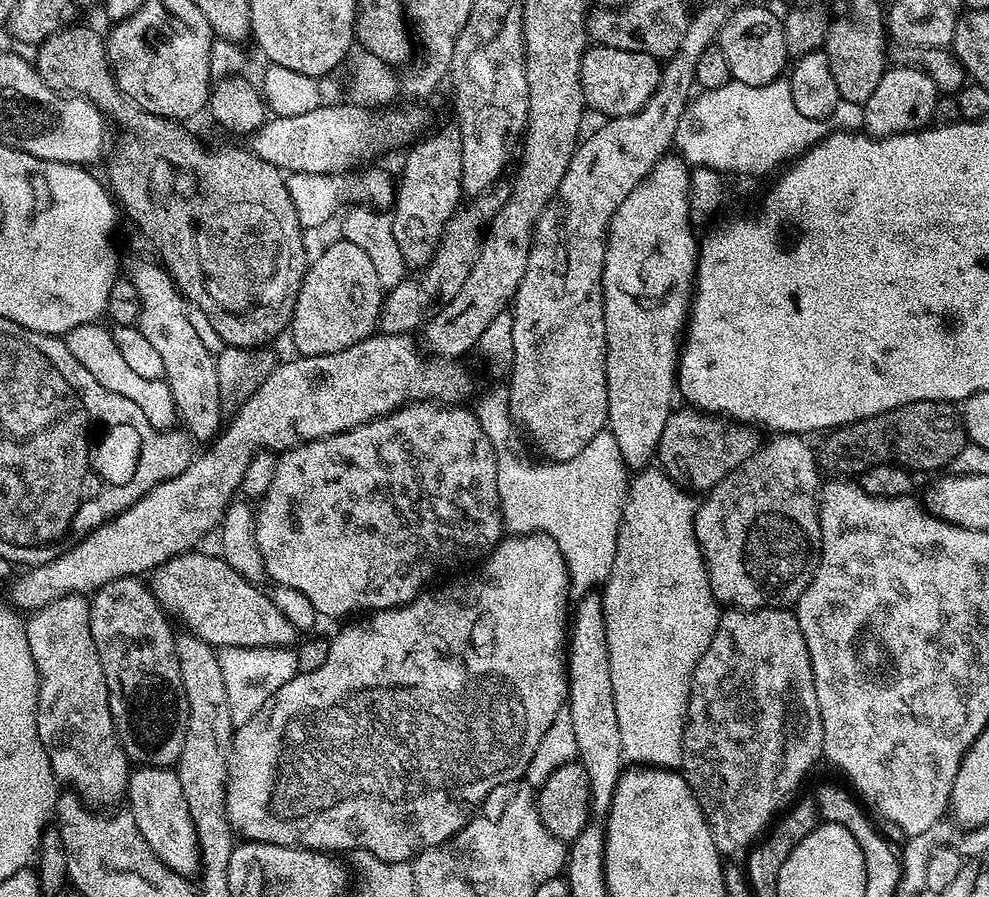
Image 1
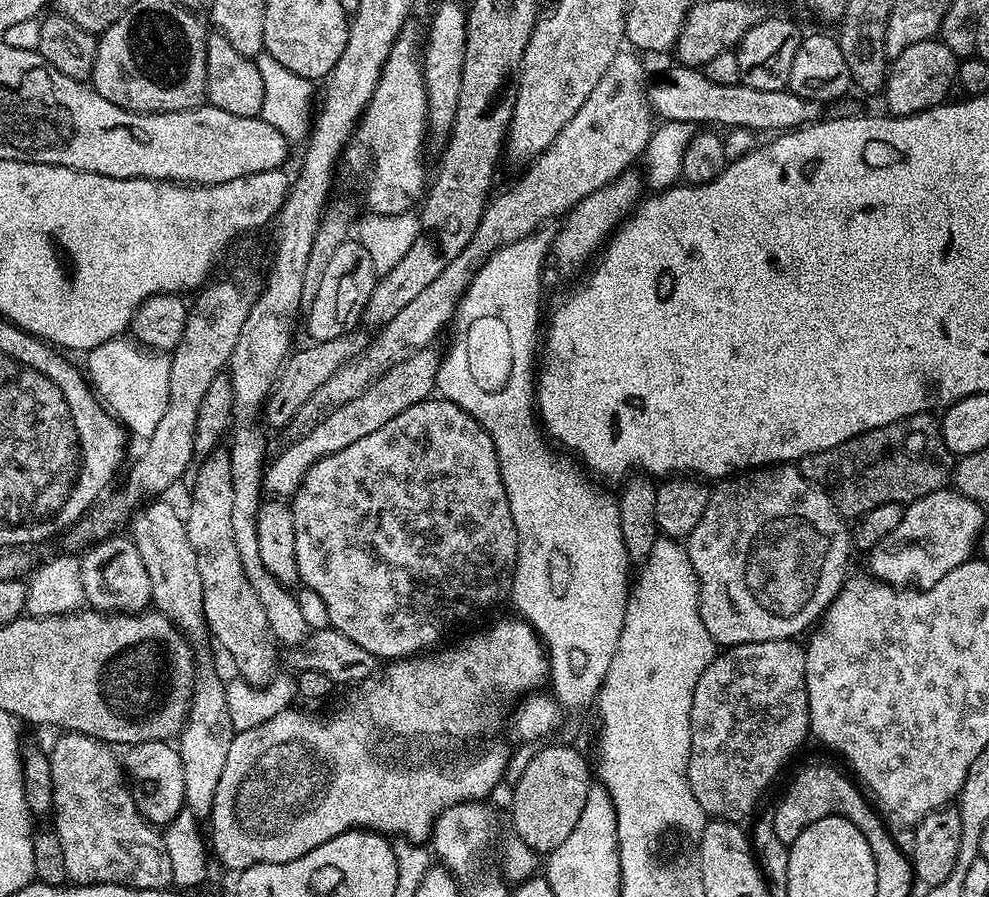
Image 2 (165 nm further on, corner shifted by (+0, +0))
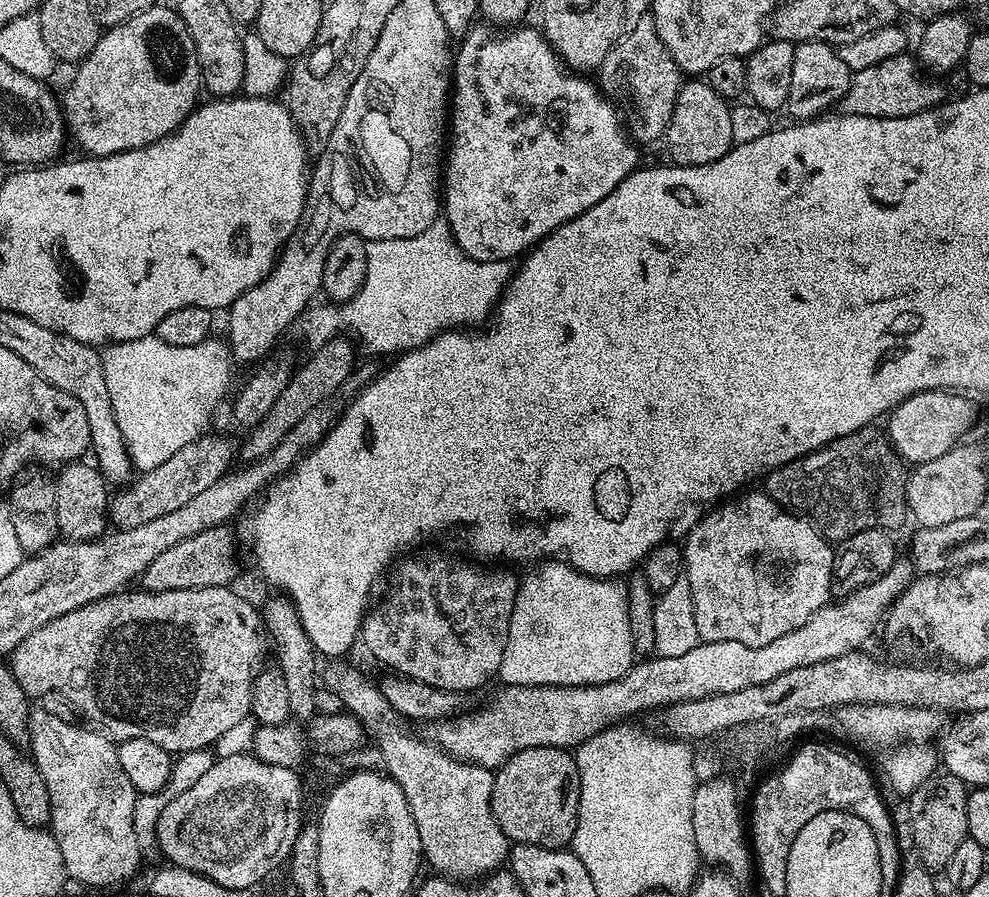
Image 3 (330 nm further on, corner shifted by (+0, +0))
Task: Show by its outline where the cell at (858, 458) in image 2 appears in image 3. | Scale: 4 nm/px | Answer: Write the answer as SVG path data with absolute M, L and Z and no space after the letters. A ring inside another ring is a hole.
M861 430L849 436L840 436L817 452L806 454L802 458L792 460L788 464L776 468L768 473L763 481L763 491L767 492L773 500L783 504L785 508L803 514L813 521L821 533L829 541L839 542L858 534L862 530L897 530L909 519L908 499L906 486L908 485L908 472L905 461L896 455L887 439L876 436L867 436L867 431Z

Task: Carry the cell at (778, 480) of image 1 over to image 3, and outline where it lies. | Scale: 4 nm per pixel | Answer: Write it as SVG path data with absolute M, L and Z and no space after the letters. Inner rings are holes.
M763 490L747 492L705 512L682 544L682 572L694 602L694 622L705 644L742 642L742 646L766 646L766 642L798 630L829 603L828 595L834 592L834 548L815 523L785 508Z

